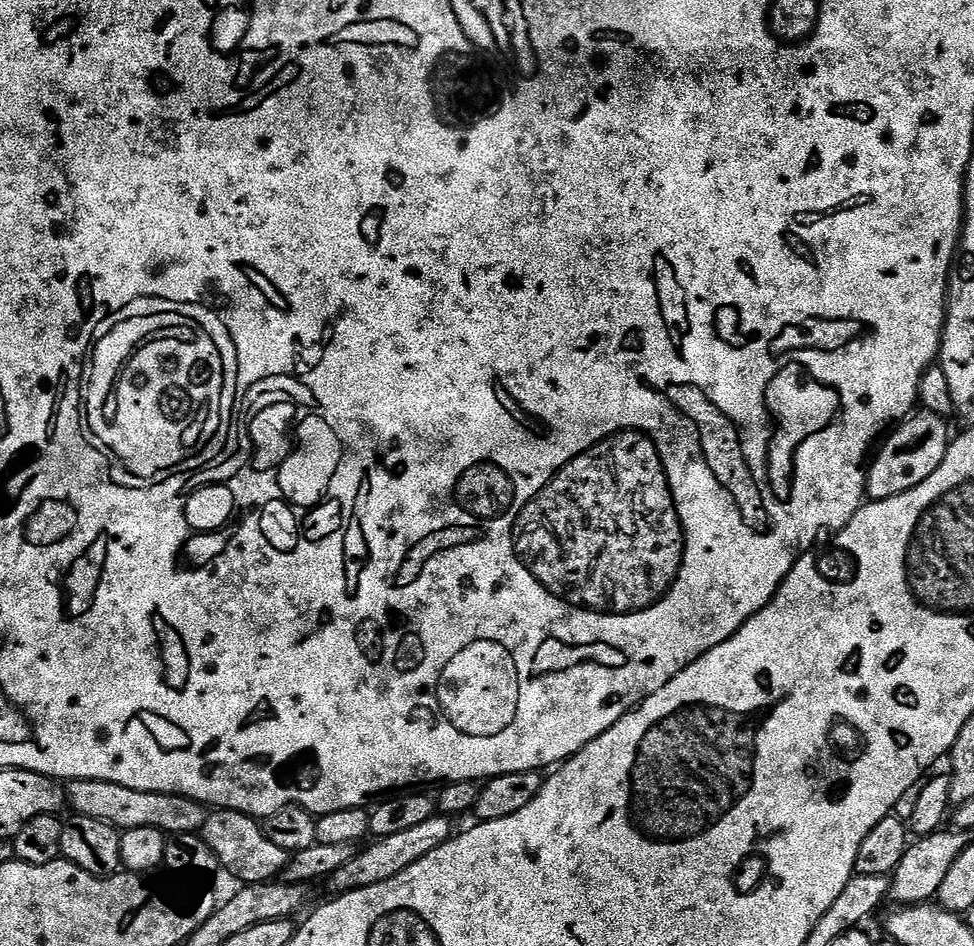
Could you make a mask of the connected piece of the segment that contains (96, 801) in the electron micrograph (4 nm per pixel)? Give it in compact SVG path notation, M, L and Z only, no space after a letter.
M101 780L67 781L66 804L69 809L72 807L71 811L75 815L113 824L117 830L150 826L154 830L162 830L168 836L177 836L187 832L199 833L206 815L205 805L185 796L130 790L126 786L118 786Z

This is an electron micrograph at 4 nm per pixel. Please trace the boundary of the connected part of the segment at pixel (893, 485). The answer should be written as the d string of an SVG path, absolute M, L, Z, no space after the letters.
M923 410L917 411L903 421L879 445L874 459L868 464L867 499L873 501L894 498L898 494L908 492L914 486L926 482L926 478L930 478L930 474L934 474L934 470L938 470L938 466L942 466L942 458L948 452L950 435L948 436L948 428L944 424L947 424L945 417Z

